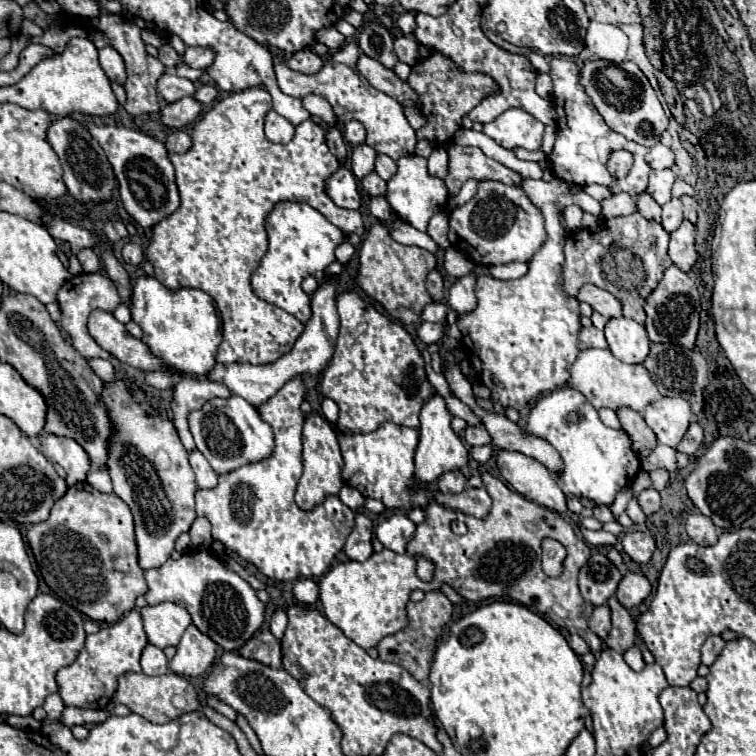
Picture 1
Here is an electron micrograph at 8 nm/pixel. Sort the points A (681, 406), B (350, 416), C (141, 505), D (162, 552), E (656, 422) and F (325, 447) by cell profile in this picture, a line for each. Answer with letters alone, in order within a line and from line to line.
A E
B
C D
F

